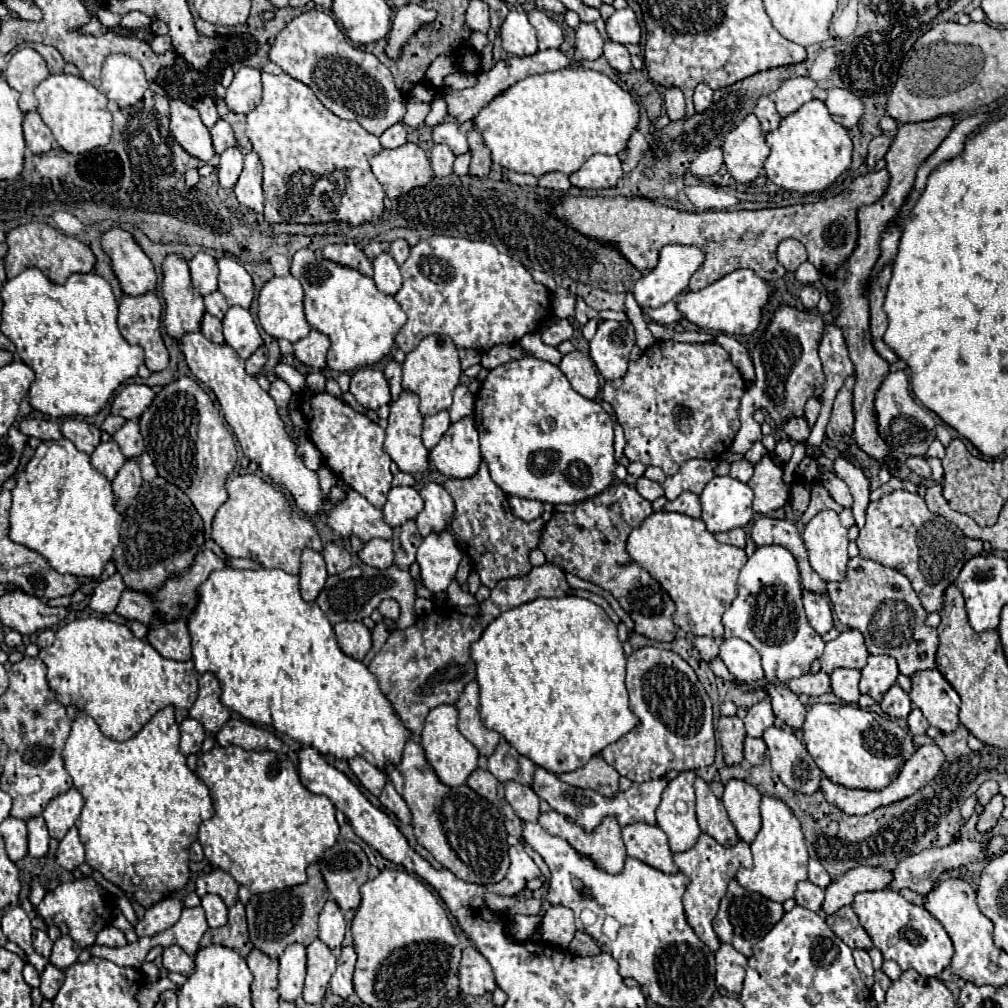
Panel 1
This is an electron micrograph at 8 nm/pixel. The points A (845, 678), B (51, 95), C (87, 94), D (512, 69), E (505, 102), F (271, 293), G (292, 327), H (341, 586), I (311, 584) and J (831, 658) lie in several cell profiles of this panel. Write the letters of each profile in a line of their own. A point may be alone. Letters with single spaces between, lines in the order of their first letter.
A
B C
D
E
F G
H
I
J

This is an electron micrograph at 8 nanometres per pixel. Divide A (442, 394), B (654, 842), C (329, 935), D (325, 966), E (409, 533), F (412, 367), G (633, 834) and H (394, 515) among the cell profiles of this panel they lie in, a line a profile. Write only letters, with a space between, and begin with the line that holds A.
A F
B G
C
D
E
H

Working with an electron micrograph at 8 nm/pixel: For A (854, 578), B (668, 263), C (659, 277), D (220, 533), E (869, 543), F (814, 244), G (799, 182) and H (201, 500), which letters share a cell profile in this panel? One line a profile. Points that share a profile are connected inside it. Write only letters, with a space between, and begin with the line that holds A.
A
B C
D
E
F
G
H

